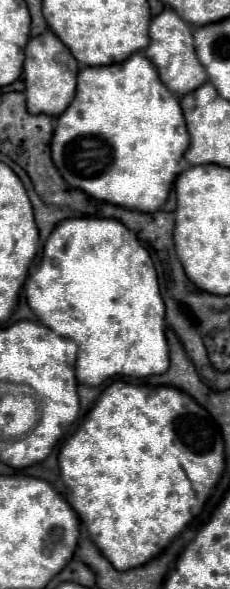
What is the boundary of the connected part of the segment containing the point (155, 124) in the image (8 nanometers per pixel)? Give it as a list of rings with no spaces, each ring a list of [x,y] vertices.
[[[135,53],[119,65],[79,71],[77,95],[57,119],[51,153],[71,187],[105,203],[155,213],[169,197],[189,141],[177,95],[161,83],[155,65]]]

